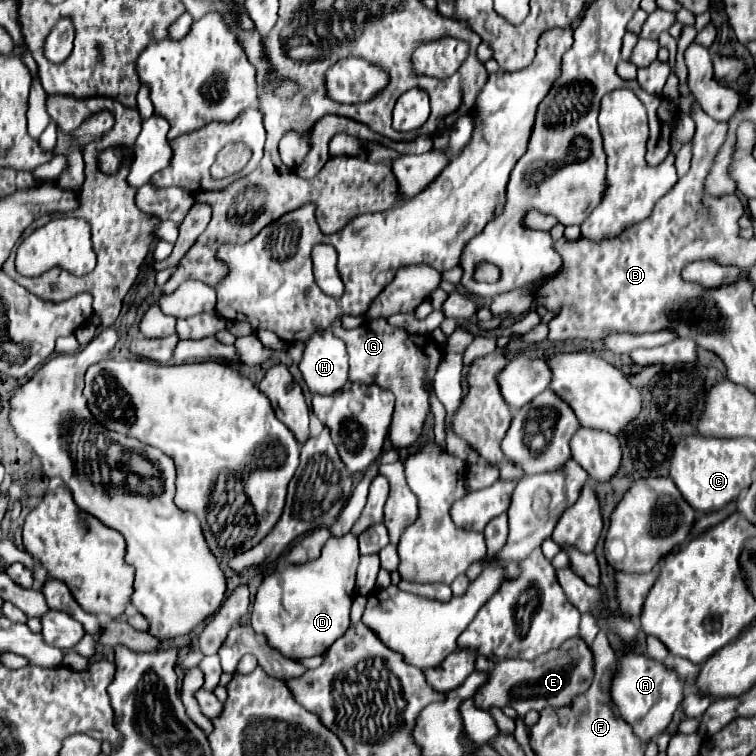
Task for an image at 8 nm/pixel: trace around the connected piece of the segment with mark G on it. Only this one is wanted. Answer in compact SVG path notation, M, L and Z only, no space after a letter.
M337 318L331 326L332 332L343 342L349 356L349 381L363 384L377 384L395 394L395 412L389 430L389 438L395 448L411 446L421 434L423 420L429 412L429 394L423 390L423 378L433 378L437 362L441 360L441 352L437 350L437 360L431 360L417 340L397 338L397 328L389 326L387 318L367 320L361 328L347 330L341 328L341 320Z

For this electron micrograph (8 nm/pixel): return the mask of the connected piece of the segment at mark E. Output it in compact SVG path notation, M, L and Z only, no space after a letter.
M581 636L571 638L563 646L549 650L545 656L535 660L497 660L495 668L489 672L489 680L485 686L477 690L473 696L475 706L481 710L489 710L491 706L511 706L519 712L519 716L525 716L529 710L541 712L547 706L567 706L573 696L585 692L593 680L595 674L595 660L593 652L587 646L587 642Z

